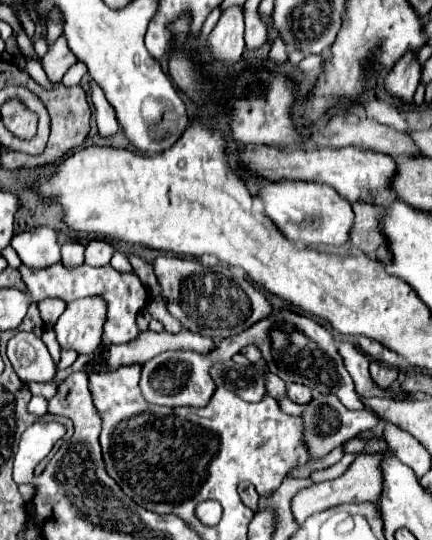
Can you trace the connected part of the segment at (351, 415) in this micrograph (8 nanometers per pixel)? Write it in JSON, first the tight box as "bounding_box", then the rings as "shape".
{"bounding_box":[301,395,379,459],"shape":[[[321,395],[303,405],[301,419],[303,419],[303,443],[309,453],[309,459],[323,459],[337,445],[345,443],[347,439],[353,439],[361,431],[371,431],[379,425],[379,417],[373,411],[369,409],[351,411],[335,395]]]}

